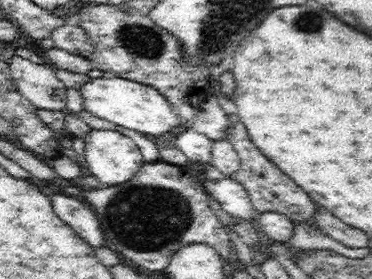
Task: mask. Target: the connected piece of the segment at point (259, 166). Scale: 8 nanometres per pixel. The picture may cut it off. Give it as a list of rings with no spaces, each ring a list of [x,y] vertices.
[[[233,120],[226,139],[233,145],[240,159],[239,170],[229,177],[248,191],[252,205],[257,212],[279,212],[287,216],[294,224],[313,223],[315,204],[311,202],[311,198],[285,172],[281,172],[269,158],[265,158],[261,154],[261,150],[251,142],[251,138],[241,122]]]

